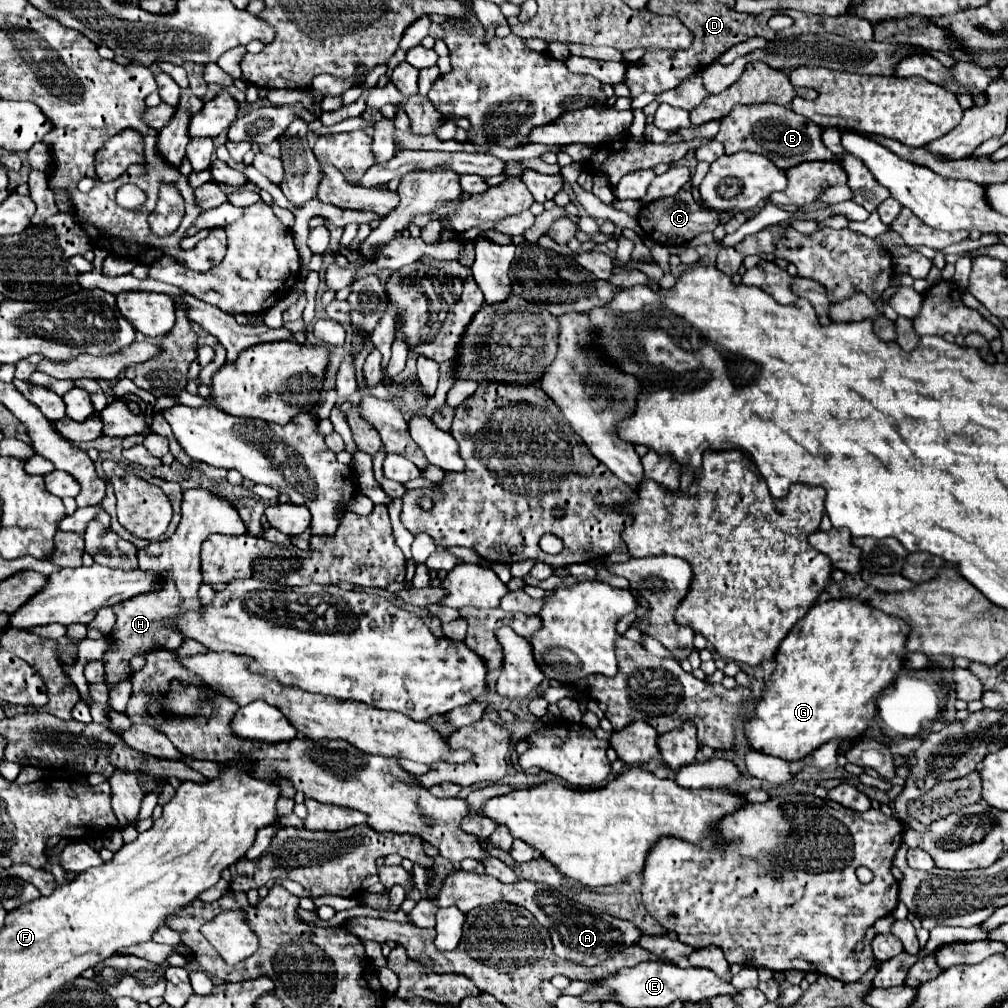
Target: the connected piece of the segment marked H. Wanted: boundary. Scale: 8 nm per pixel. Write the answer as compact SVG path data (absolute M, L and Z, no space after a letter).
M190 489L190 491L184 491L184 497L182 497L182 519L176 533L166 541L150 543L148 547L138 551L140 569L144 573L160 575L162 587L144 595L136 595L112 607L116 613L116 625L112 629L112 651L108 651L104 657L108 685L116 685L118 681L132 675L130 659L134 655L144 655L146 651L152 651L152 647L164 647L172 651L182 645L184 637L180 635L180 631L174 631L170 621L176 619L178 615L184 615L190 611L198 613L204 609L198 599L198 587L202 583L200 545L212 533L240 535L240 533L246 533L246 527L240 515L232 509L232 505L226 499L220 499L206 489Z

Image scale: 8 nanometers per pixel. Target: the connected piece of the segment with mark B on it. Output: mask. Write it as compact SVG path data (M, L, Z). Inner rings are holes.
M772 103L750 107L738 105L724 119L720 119L720 131L716 135L716 141L724 145L728 155L734 155L738 151L762 153L772 159L780 169L790 169L804 161L830 161L834 157L834 153L822 145L820 133L822 129L816 127L816 123L800 117L790 107Z

